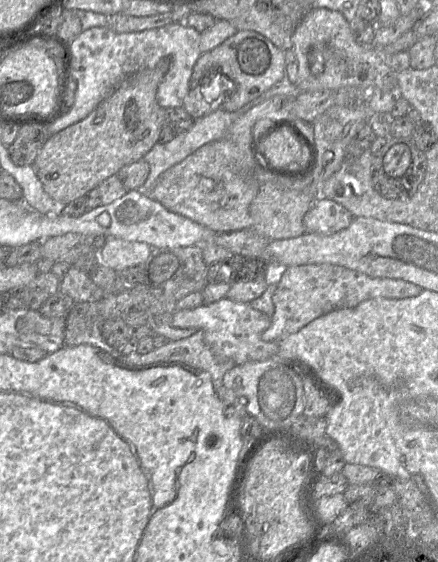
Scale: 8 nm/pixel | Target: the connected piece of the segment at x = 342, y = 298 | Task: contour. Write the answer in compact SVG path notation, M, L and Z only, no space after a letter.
M310 264L280 268L280 280L272 297L274 314L270 317L271 324L262 333L261 339L265 342L280 342L289 335L298 332L314 319L331 311L354 308L365 300L377 297L387 299L415 297L422 290L420 286L402 279L373 278L363 273L332 264Z

